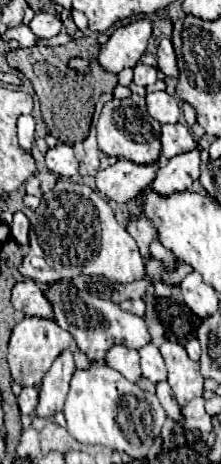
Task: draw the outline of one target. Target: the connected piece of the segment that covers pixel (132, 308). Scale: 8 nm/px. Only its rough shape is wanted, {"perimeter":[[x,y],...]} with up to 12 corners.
{"perimeter":[[125,300],[119,304],[123,310],[137,316],[145,314],[145,302]]}

